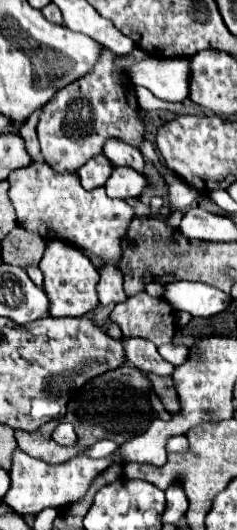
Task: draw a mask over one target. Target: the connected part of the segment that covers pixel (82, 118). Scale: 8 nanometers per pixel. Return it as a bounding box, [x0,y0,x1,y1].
[37,49,143,173]

